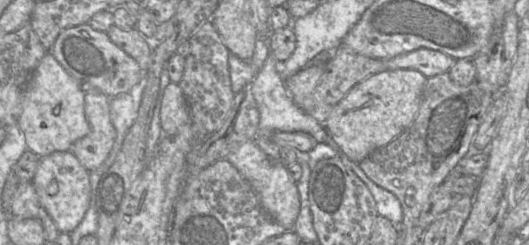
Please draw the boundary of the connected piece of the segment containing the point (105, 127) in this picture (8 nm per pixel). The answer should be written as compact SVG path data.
M90 90L84 96L85 116L90 131L71 146L70 151L88 171L96 170L107 158L116 138L109 114L110 97Z

